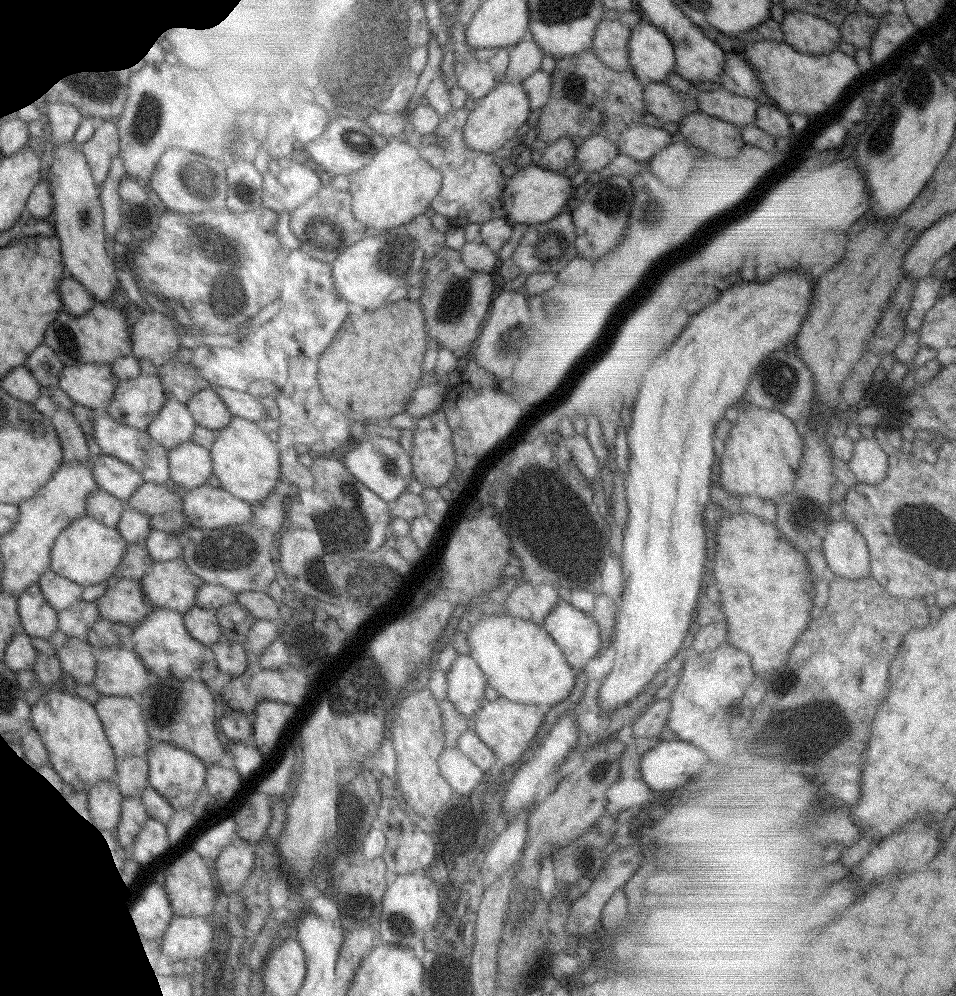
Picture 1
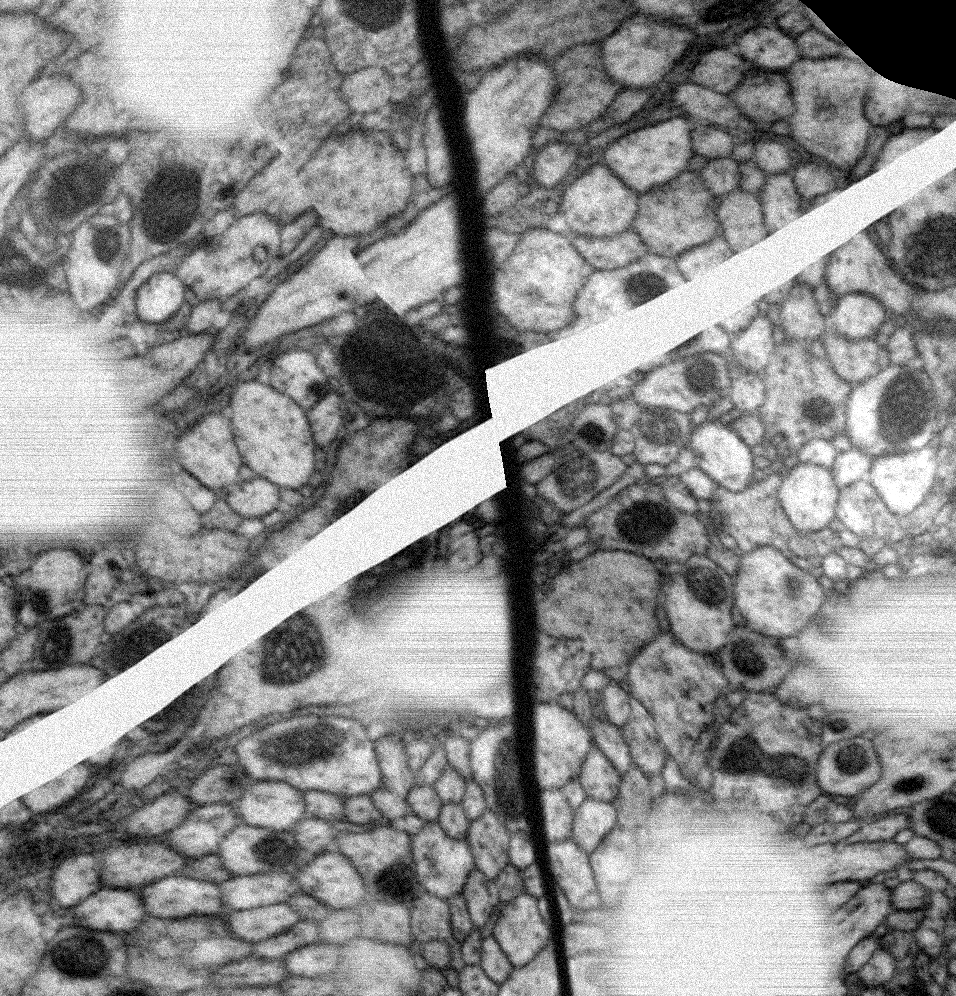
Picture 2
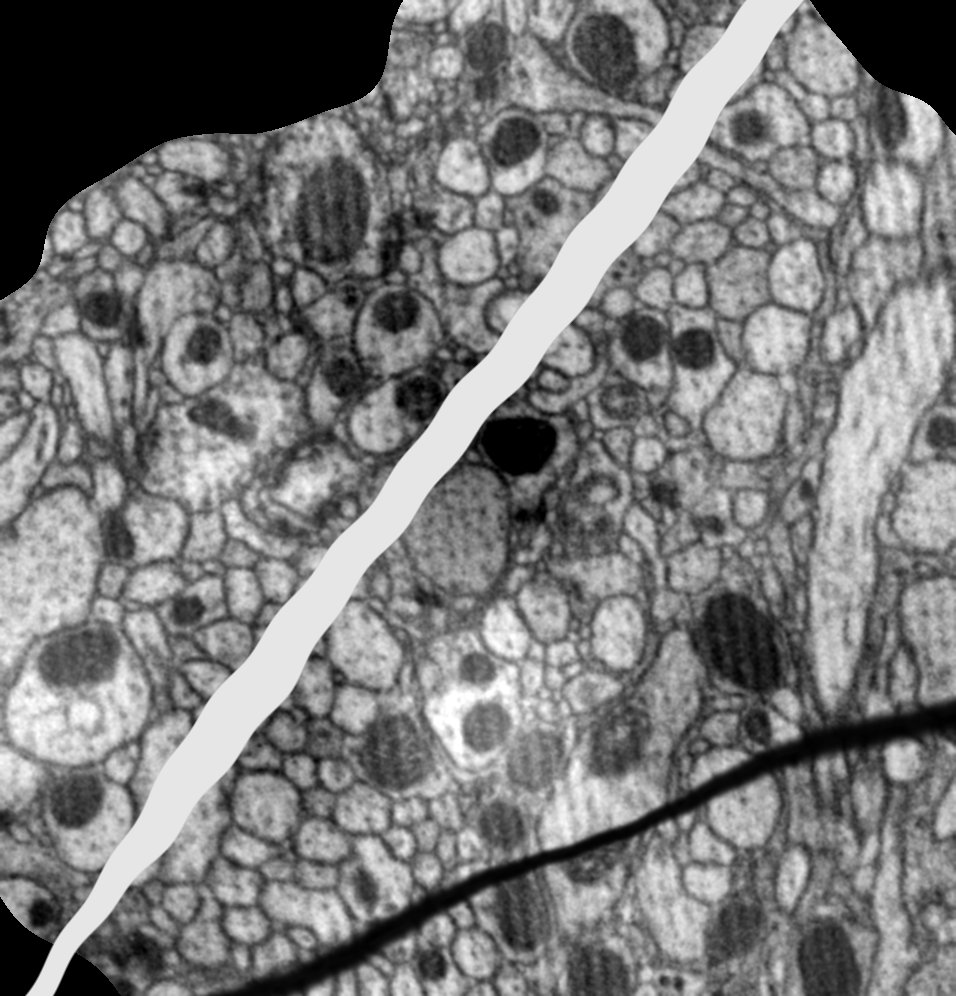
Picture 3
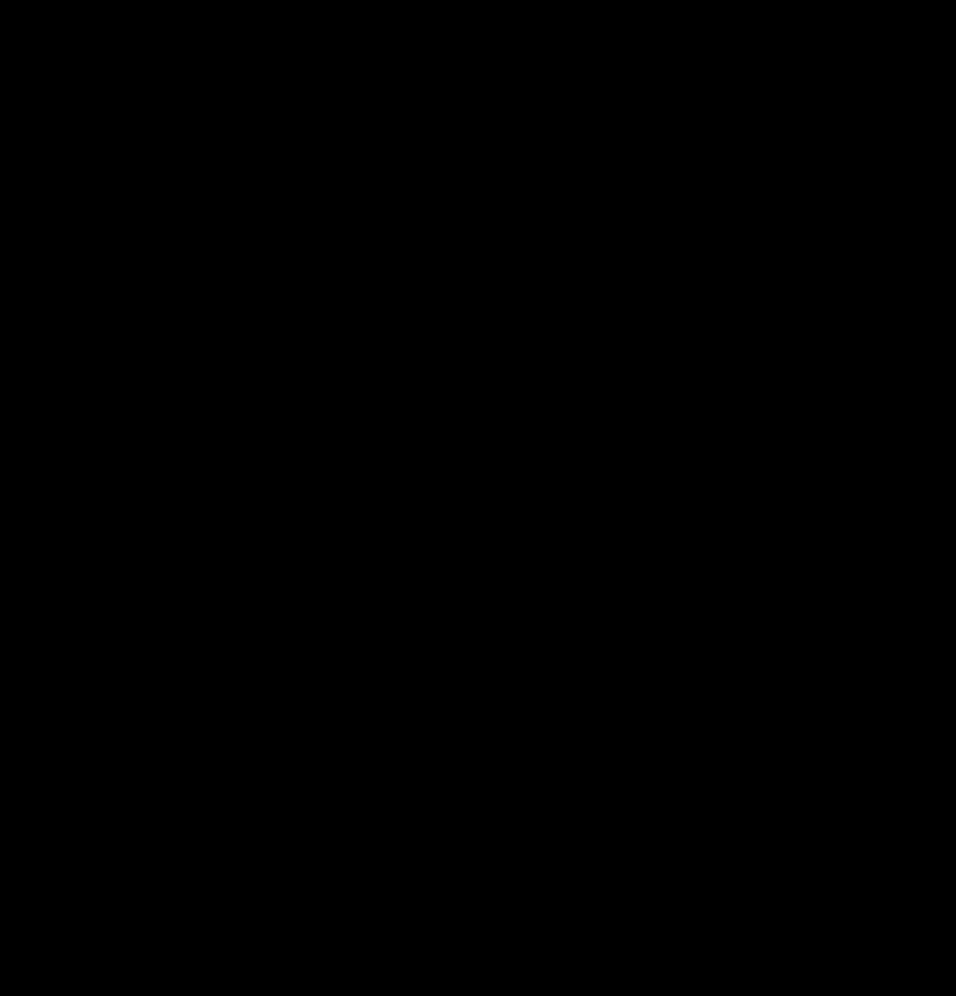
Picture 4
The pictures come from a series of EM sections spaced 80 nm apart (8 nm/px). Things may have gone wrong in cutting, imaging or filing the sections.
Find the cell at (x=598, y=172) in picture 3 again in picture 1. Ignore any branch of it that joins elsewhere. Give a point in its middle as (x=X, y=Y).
(x=608, y=41)

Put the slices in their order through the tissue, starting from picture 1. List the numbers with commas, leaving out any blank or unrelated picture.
1, 2, 3

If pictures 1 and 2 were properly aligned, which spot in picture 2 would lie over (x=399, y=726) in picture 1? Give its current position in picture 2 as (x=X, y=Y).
(x=221, y=575)

